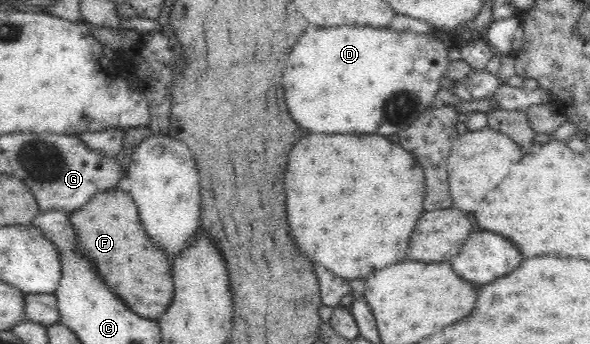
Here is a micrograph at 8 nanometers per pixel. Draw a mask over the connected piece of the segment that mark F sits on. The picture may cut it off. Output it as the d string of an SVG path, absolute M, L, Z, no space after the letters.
M107 189L92 195L83 208L69 216L69 220L77 232L79 252L91 260L107 286L133 313L154 321L159 318L173 300L171 264L147 238L139 222L137 205L127 189Z

